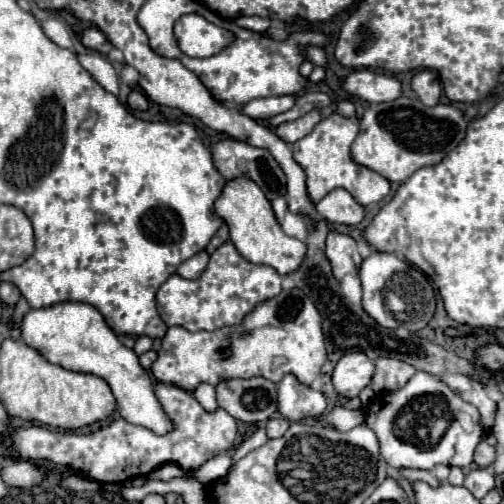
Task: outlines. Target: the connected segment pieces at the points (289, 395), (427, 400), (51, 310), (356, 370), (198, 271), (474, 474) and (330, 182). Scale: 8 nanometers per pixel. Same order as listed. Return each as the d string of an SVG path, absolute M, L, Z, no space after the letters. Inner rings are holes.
M288 373L278 383L278 413L290 421L304 421L322 415L326 409L326 397Z
M418 371L406 387L394 391L394 393L380 393L368 403L366 413L366 425L376 433L380 443L380 455L382 459L392 467L408 467L408 469L432 469L436 465L458 465L466 467L472 463L472 455L476 445L484 437L484 427L480 425L478 409L470 403L466 403L458 393L454 393L446 383L442 383L438 377ZM372 407L380 407L376 413L372 413Z
M56 303L52 307L44 307L44 309L30 309L22 321L20 321L20 339L30 345L32 349L36 349L48 363L54 363L54 365L60 365L68 371L78 371L78 373L92 373L92 375L98 375L102 377L108 387L112 389L114 393L114 399L116 399L116 405L118 405L118 413L134 423L134 425L142 425L142 427L150 427L154 433L158 435L164 435L166 431L170 431L170 419L166 419L166 413L162 411L162 407L158 407L158 399L152 391L152 377L148 375L148 371L144 371L138 363L138 355L124 347L114 331L106 325L106 321L102 319L100 311L88 303Z
M350 353L338 361L332 373L332 383L338 395L352 399L358 397L358 393L366 385L370 385L372 375L374 375L374 361L362 353Z
M200 251L198 255L194 255L192 259L184 261L180 267L178 267L178 275L184 277L184 279L198 279L198 275L202 275L202 271L206 269L206 263L208 263L208 253L206 251Z
M474 469L466 475L464 487L476 497L482 499L488 491L494 489L494 475L490 469Z
M332 113L330 117L322 119L310 135L292 143L294 159L306 171L308 195L312 197L314 203L318 199L322 199L322 195L326 195L326 191L332 191L336 187L350 191L350 195L354 195L354 199L362 205L376 203L388 195L388 191L390 191L388 179L384 179L382 175L378 175L376 171L372 171L364 165L354 163L352 155L350 155L350 145L356 139L356 135L358 135L358 119L356 117L342 117L338 113Z

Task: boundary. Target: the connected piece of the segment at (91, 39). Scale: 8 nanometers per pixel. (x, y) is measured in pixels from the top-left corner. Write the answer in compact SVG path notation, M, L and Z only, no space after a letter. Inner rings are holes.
M88 27L84 33L82 33L82 45L90 51L98 51L102 55L106 55L110 51L110 43L108 39L102 35L102 31L98 31L96 27Z

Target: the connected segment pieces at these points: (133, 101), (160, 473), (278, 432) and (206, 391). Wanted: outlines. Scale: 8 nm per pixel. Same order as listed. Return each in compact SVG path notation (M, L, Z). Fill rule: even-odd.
M134 89L134 91L128 95L128 107L134 109L134 111L146 111L146 109L148 109L148 97L146 97L142 91Z
M168 463L168 465L162 465L162 469L152 471L148 477L150 477L150 479L162 479L162 481L170 481L170 479L174 479L174 477L182 477L182 475L184 475L184 471L182 471L178 465Z
M272 417L272 419L266 421L266 433L268 433L270 439L282 437L288 427L290 427L290 423L286 419L282 419L282 417Z
M200 383L196 389L194 389L194 397L196 401L206 409L206 411L216 411L218 403L216 403L216 389L208 383Z

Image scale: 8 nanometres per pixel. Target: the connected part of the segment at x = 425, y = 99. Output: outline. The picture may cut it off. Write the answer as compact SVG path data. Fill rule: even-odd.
M424 69L412 77L412 89L422 99L422 103L426 103L428 107L432 107L434 103L440 101L442 85L440 85L436 73L432 73L428 69Z

